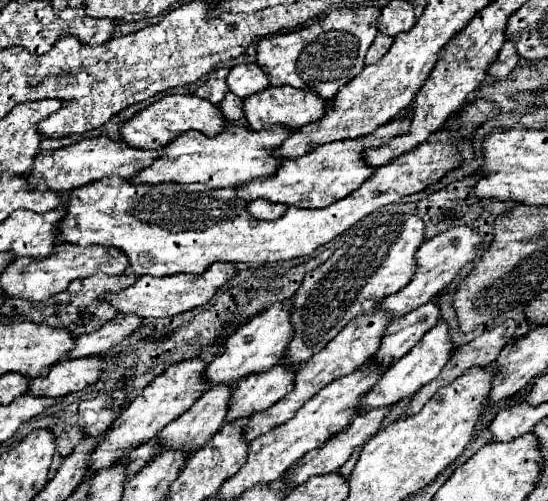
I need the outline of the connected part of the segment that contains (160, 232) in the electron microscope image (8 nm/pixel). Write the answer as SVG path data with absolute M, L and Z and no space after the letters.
M478 99L474 105L466 105L462 109L462 121L448 125L446 129L434 133L432 139L422 143L418 149L408 151L392 163L376 169L376 173L348 197L338 199L324 209L288 207L288 211L276 221L256 221L248 217L248 211L242 205L232 205L234 187L212 189L206 185L188 185L188 189L168 193L164 191L166 185L140 185L138 199L138 187L124 181L122 177L94 181L70 191L66 213L56 225L60 229L58 239L62 243L76 243L80 247L88 247L92 243L118 247L130 259L130 267L136 275L148 273L154 277L174 273L202 273L216 261L272 263L304 257L356 225L368 213L426 189L462 161L470 161L474 151L470 145L464 145L458 139L456 131L464 129L460 137L470 137L478 125L492 119L496 113L498 107L494 103Z

